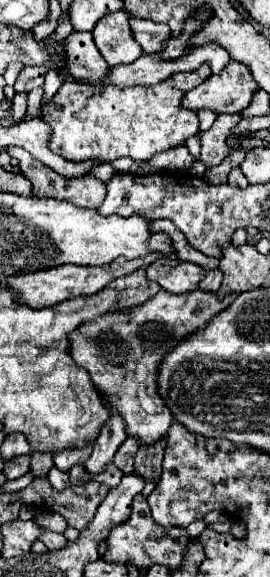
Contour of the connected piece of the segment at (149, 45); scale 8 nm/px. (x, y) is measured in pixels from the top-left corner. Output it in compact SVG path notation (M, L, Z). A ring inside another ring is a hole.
M130 18L130 26L132 26L132 32L146 54L160 52L160 48L166 44L166 38L170 38L170 28L166 24Z

